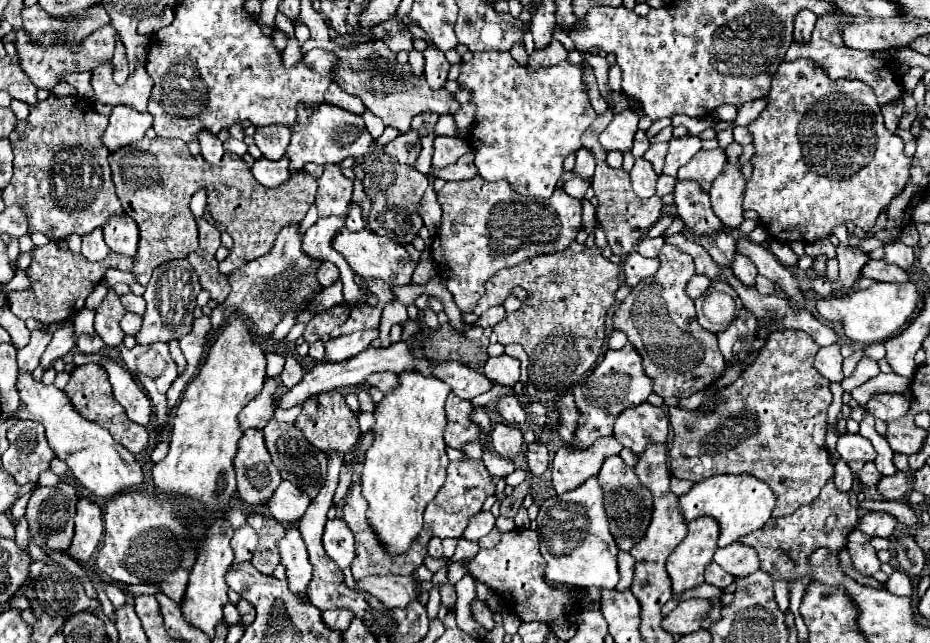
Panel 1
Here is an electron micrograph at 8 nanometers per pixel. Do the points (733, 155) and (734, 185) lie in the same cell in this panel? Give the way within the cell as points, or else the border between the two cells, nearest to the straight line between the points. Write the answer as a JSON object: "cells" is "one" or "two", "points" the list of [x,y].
{"cells":"one","points":[[732,171]]}

